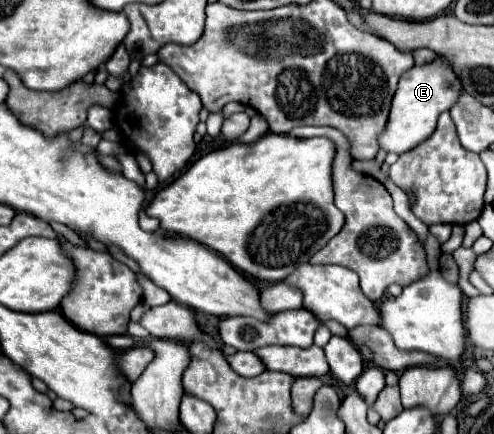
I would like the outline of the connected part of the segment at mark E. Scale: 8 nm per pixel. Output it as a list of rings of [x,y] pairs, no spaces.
[[[438,59],[436,65],[414,65],[408,73],[400,77],[398,89],[392,97],[388,123],[378,135],[380,149],[402,155],[408,149],[416,147],[420,141],[424,141],[424,137],[430,137],[436,129],[438,115],[454,105],[458,97],[456,89],[460,89],[460,81],[452,77],[452,69],[448,69],[444,59]]]

